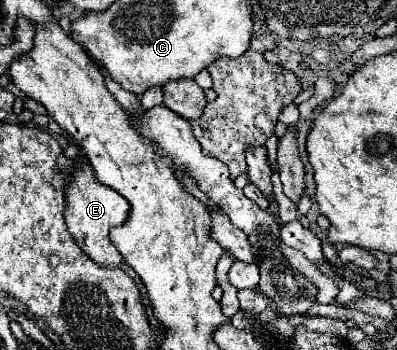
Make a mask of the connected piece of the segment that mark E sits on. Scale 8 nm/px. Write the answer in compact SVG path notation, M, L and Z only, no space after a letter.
M82 164L82 170L72 174L70 186L66 188L66 224L68 232L74 236L76 244L82 248L84 254L88 254L94 262L98 262L104 268L120 268L122 256L110 242L110 228L122 226L128 220L130 204L124 196L120 196L116 190L104 186L96 180L92 168L88 164Z

